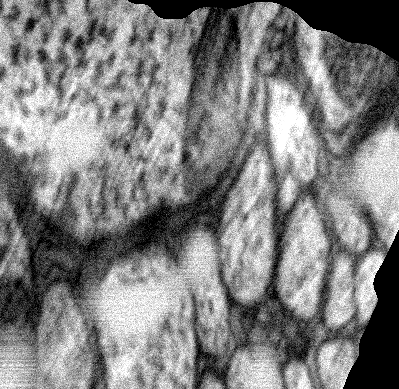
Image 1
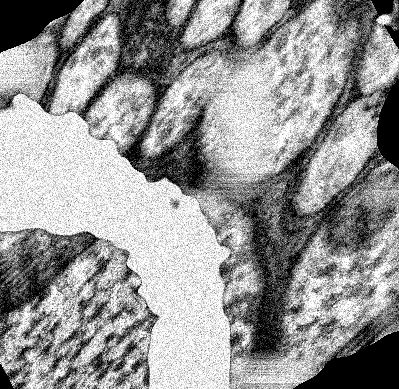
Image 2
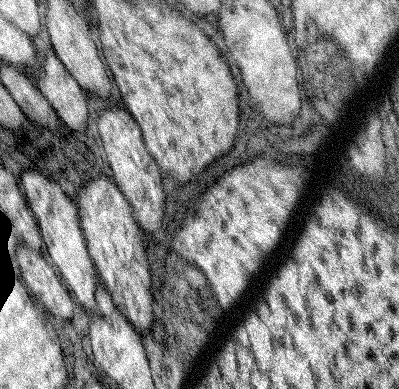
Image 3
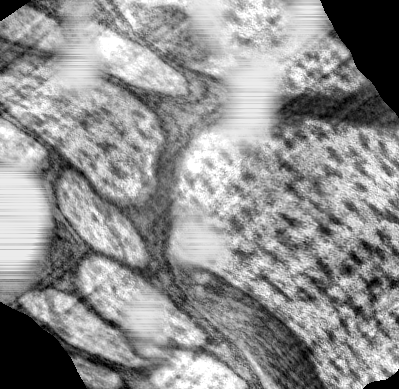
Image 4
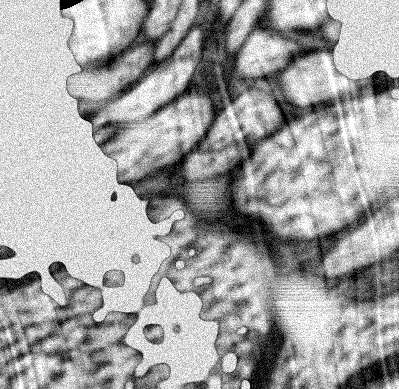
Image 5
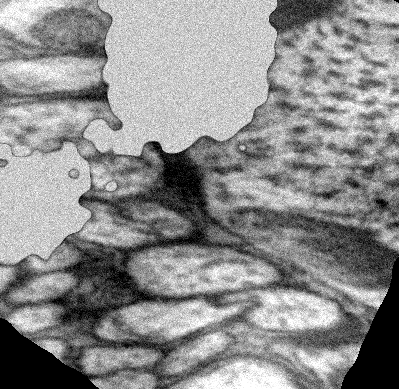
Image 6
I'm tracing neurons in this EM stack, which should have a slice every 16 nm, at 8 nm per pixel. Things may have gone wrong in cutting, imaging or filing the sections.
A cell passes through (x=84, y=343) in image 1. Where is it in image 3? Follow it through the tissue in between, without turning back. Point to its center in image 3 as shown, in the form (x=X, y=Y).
(x=257, y=35)

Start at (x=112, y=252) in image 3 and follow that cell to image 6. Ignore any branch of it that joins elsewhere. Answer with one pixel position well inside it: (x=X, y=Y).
(x=192, y=268)

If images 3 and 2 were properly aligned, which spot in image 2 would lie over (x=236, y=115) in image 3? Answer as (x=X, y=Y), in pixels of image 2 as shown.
(x=284, y=166)

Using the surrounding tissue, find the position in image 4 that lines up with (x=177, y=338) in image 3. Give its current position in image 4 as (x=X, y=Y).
(x=228, y=328)

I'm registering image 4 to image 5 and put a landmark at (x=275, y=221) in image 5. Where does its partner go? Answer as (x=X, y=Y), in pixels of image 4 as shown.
(x=153, y=148)

